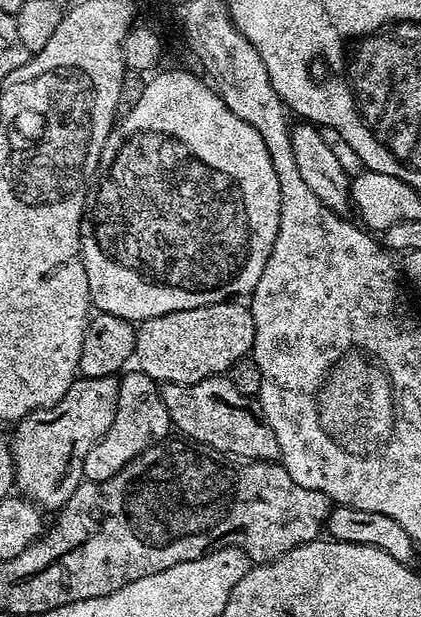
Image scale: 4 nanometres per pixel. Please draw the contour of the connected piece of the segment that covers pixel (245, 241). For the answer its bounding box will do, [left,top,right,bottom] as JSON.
[80,71,280,321]

